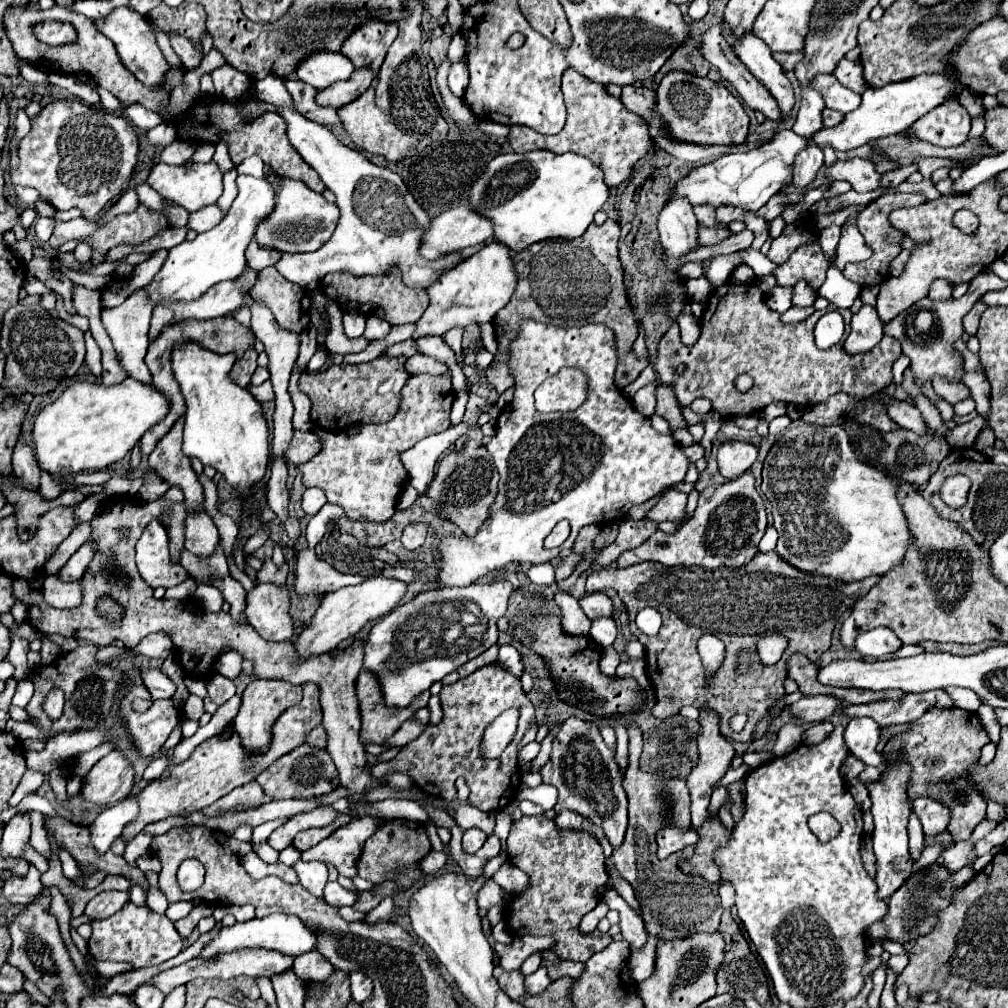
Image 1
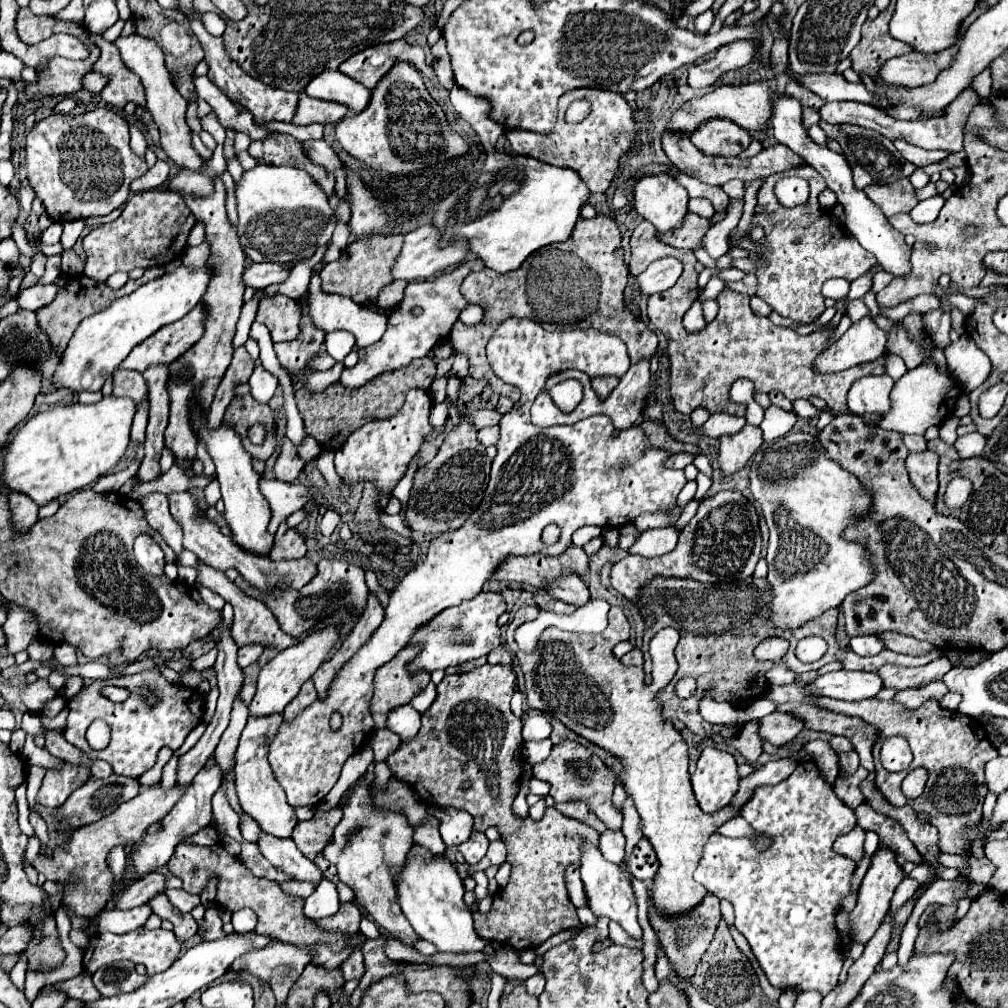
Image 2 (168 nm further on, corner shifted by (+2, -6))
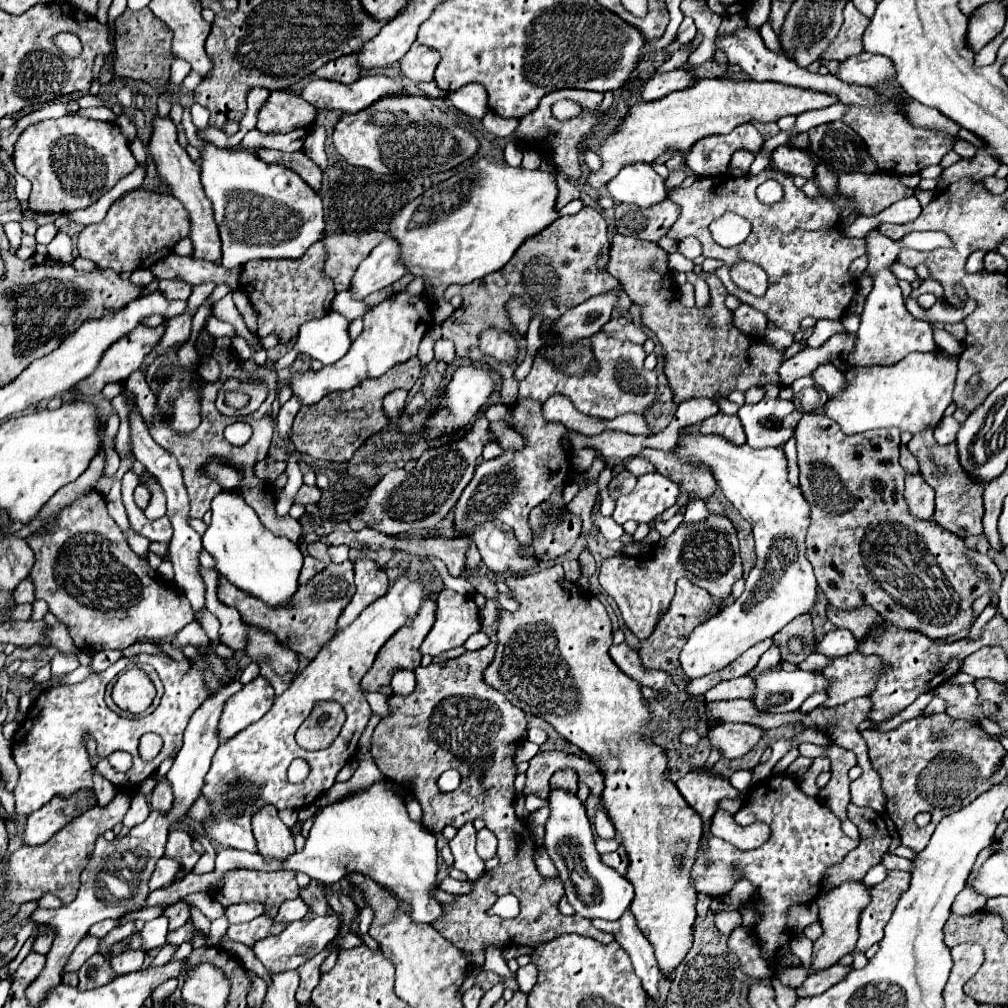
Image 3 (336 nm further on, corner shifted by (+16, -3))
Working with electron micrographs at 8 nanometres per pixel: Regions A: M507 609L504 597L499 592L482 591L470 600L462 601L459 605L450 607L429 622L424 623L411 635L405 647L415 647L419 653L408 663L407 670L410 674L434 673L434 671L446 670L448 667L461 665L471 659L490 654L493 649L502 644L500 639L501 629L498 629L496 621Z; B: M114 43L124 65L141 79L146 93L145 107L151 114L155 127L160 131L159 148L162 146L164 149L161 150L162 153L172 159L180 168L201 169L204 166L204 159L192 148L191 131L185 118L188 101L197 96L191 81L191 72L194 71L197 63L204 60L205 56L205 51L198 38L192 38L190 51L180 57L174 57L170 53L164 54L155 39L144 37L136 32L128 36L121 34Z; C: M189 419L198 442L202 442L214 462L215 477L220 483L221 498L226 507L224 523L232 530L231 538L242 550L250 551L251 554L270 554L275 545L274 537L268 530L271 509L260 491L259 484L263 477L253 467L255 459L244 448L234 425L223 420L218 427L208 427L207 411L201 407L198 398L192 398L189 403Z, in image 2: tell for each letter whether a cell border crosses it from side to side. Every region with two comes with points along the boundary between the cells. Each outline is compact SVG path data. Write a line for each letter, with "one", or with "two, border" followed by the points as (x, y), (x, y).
A: one
B: two, border (165, 54), (164, 63), (173, 77), (173, 85), (188, 100)
C: one

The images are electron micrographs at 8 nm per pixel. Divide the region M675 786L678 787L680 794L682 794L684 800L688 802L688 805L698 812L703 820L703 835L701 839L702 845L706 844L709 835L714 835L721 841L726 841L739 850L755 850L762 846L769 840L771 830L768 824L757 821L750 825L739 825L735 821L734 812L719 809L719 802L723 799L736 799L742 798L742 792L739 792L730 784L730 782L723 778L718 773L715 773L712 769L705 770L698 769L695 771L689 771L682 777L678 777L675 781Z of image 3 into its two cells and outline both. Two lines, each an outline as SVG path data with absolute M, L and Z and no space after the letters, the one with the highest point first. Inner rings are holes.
M704 767L678 777L675 786L703 820L702 845L706 844L710 835L710 825L714 813L719 810L719 802L723 799L742 798L742 792L736 790L727 779L712 769L705 770Z
M719 809L714 813L710 835L726 841L739 850L755 850L769 840L771 830L768 824L757 821L750 825L739 825L734 812Z

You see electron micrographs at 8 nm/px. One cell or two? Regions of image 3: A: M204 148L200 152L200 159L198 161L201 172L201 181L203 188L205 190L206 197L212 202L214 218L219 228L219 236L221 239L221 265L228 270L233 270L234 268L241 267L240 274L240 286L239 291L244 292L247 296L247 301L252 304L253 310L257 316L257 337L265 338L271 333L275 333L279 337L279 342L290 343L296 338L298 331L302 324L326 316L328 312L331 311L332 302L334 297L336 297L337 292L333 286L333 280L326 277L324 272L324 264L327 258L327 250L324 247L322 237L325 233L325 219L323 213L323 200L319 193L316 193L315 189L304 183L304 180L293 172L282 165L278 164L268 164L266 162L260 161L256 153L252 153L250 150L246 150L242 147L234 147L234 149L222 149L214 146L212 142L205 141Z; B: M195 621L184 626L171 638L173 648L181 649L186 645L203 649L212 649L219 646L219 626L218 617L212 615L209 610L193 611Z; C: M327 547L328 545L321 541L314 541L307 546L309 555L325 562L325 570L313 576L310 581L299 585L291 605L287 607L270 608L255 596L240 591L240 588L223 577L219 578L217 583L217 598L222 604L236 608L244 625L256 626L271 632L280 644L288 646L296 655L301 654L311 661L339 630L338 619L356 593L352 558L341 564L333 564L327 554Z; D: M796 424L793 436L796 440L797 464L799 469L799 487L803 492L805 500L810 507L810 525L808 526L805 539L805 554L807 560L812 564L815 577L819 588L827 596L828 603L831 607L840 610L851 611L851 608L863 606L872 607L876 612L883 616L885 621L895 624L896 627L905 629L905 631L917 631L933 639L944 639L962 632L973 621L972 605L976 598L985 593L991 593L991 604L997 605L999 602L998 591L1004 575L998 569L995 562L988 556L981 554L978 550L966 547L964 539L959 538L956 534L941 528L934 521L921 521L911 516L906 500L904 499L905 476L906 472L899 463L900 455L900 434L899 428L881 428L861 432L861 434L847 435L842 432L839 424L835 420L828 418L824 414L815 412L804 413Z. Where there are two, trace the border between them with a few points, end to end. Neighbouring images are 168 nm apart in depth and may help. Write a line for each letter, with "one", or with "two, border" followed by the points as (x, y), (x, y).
A: two, border (321, 240), (316, 241), (300, 257), (250, 259), (240, 266)
B: two, border (195, 621), (199, 623), (209, 638), (209, 647)
C: one
D: one

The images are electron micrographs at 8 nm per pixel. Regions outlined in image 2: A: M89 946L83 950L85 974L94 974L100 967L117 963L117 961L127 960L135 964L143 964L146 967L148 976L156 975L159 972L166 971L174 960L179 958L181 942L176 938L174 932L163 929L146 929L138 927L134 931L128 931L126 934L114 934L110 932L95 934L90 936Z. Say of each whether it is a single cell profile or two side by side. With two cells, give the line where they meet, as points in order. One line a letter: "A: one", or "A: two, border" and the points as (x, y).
A: one

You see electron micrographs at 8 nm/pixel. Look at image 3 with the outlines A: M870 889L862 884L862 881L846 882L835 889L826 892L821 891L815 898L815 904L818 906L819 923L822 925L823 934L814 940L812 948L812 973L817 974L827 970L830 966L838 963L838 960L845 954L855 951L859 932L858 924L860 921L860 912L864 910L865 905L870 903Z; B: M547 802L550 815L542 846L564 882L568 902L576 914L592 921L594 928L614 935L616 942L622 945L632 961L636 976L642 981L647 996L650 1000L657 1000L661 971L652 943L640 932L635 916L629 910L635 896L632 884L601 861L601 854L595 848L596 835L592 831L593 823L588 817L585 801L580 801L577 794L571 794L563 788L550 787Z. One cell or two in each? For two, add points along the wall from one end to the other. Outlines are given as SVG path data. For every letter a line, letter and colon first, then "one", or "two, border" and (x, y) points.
A: one
B: two, border (628, 909), (614, 920), (606, 920), (599, 917), (594, 917), (591, 920)

